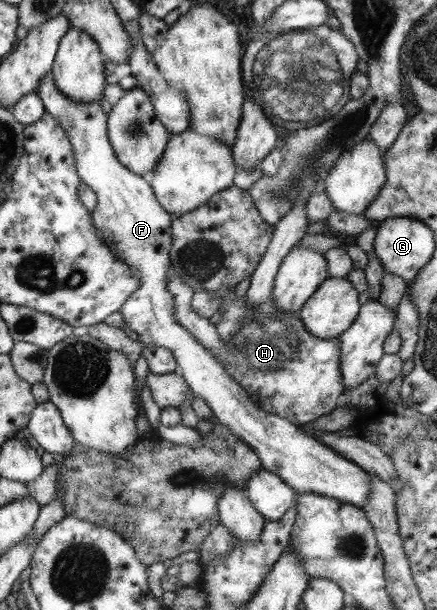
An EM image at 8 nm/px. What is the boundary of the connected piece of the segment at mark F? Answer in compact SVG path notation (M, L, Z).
M46 73L46 76L42 76L42 78L38 81L37 87L35 87L33 92L38 98L39 101L43 104L44 111L48 113L48 115L52 115L54 119L56 119L59 123L59 126L63 129L64 133L66 134L66 137L68 138L68 141L70 141L70 145L72 147L72 154L73 154L73 163L75 166L76 174L79 177L79 180L86 184L86 186L90 187L92 191L94 191L94 194L96 194L96 207L92 209L90 212L90 222L92 222L92 228L94 228L94 234L104 242L104 246L108 246L110 248L110 252L118 258L118 260L122 260L122 262L126 262L128 264L128 268L136 268L138 270L138 289L134 291L134 293L130 293L131 295L126 299L126 302L122 305L122 308L118 309L118 312L121 314L122 318L124 318L124 323L127 325L132 331L135 331L138 334L137 340L138 344L140 344L140 357L136 359L135 361L135 369L133 370L133 374L135 377L135 383L134 383L134 396L135 396L135 387L138 387L138 390L141 389L144 382L144 377L146 377L146 373L148 373L149 369L147 367L147 364L145 362L145 355L144 352L148 351L148 346L150 342L155 343L157 346L162 346L170 352L172 352L172 356L174 356L174 362L176 362L176 370L180 372L180 375L183 379L183 381L186 383L186 386L189 388L189 391L191 392L192 396L196 396L198 398L202 398L204 402L206 402L206 405L210 408L211 413L213 414L213 421L218 421L220 424L226 426L234 436L240 438L240 441L242 441L243 445L245 447L250 448L256 456L258 456L258 459L260 460L260 465L262 468L266 469L266 471L270 471L270 473L274 473L288 485L288 487L291 487L294 490L294 493L314 493L316 496L321 497L328 497L330 500L340 502L340 503L347 503L347 505L352 505L353 507L360 508L365 505L367 500L369 499L368 493L370 493L370 484L368 484L368 474L366 474L365 471L362 471L360 467L358 467L356 464L348 461L345 457L342 457L338 455L334 450L328 448L328 446L324 446L322 442L312 438L312 436L308 436L308 433L304 434L304 432L300 432L300 430L297 430L297 427L290 423L287 419L275 416L274 414L266 413L262 411L262 409L258 409L258 407L253 403L253 401L248 396L248 393L230 377L225 371L225 369L218 363L218 360L215 357L212 357L210 355L210 352L207 349L204 349L204 346L200 345L198 341L182 327L182 325L178 325L176 323L176 319L174 319L174 308L173 308L173 302L172 302L172 293L168 293L166 291L166 272L168 272L168 266L169 266L169 257L168 257L168 249L170 247L170 225L171 220L170 216L164 209L162 209L162 206L158 204L158 200L156 200L156 196L152 193L152 188L150 187L148 178L144 176L139 176L134 173L128 172L120 163L119 159L116 158L116 155L114 154L114 151L112 150L112 146L110 146L110 140L108 140L108 136L106 136L106 115L107 113L104 113L104 110L102 110L102 106L100 103L84 103L83 105L77 105L77 103L73 103L72 101L69 101L65 95L61 93L57 89L57 86L55 85L55 80L52 77L52 73Z

